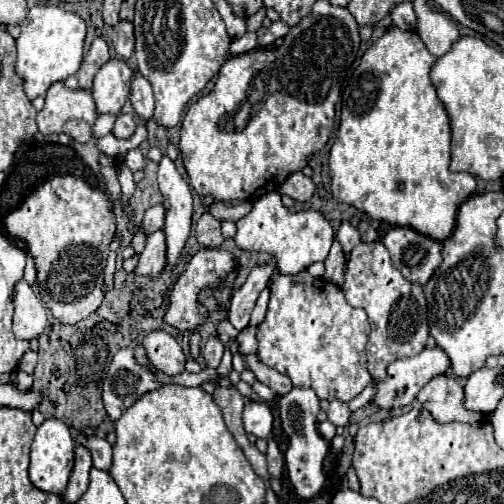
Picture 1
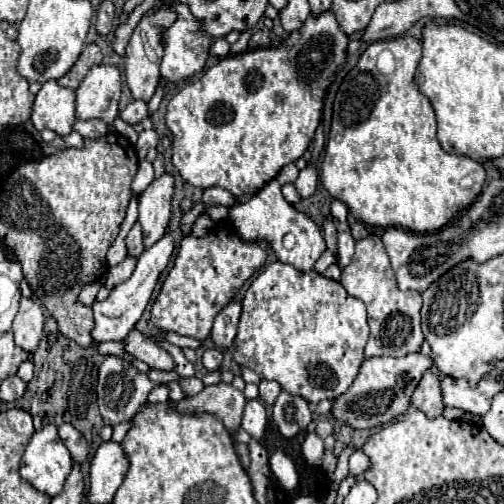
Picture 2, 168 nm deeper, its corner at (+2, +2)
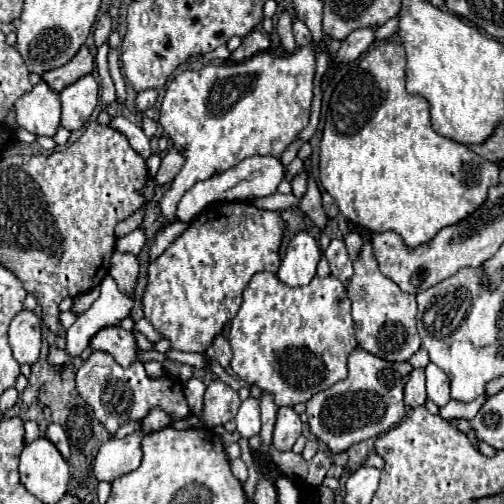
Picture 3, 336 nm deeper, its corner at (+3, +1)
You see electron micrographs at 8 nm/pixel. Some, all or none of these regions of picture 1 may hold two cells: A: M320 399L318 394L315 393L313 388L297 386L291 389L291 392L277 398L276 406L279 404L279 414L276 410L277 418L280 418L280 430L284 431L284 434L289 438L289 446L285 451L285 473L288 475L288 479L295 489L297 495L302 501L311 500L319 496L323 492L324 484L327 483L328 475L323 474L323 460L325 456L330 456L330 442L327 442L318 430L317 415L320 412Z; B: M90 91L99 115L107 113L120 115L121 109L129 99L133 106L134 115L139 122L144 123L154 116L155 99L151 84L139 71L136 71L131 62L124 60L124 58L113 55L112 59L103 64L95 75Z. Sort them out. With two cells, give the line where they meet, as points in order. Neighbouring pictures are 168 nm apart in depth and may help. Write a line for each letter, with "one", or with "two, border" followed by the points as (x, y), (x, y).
A: one
B: two, border (136, 71), (131, 85), (128, 98)

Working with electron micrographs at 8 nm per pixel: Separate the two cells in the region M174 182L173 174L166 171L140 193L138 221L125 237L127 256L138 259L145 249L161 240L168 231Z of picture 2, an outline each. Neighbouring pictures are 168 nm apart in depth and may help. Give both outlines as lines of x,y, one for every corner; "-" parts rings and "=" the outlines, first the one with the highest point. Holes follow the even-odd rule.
169,171
154,178
138,199
138,221
143,232
145,248
153,246
168,231
171,218
171,200
176,179
=
139,221
135,222
133,228
127,233
125,245
127,247
127,256
131,256
135,259
138,259
146,249
143,244
143,232

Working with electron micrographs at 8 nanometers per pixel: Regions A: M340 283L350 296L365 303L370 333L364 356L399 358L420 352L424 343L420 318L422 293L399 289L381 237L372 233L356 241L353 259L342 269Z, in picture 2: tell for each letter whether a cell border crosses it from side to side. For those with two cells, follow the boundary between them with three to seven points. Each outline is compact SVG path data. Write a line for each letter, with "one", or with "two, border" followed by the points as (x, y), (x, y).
A: one

